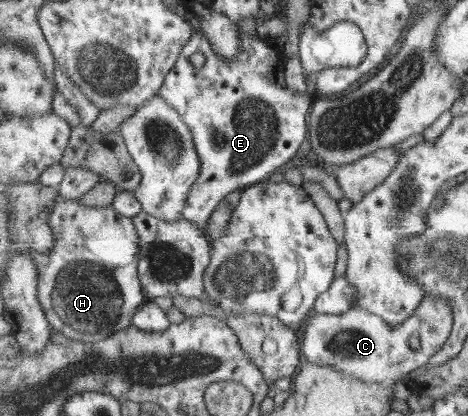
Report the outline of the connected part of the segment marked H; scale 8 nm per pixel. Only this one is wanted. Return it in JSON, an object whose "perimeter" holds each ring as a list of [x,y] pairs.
{"perimeter":[[[60,193],[56,197],[56,202],[52,205],[49,210],[51,214],[51,228],[53,228],[53,236],[55,236],[53,254],[47,255],[43,261],[39,261],[39,302],[41,302],[42,308],[45,310],[47,319],[51,322],[53,329],[56,332],[65,334],[68,339],[83,340],[92,343],[92,341],[98,341],[114,335],[122,329],[127,329],[133,324],[134,315],[138,312],[140,307],[148,300],[146,298],[146,293],[142,287],[142,281],[139,278],[139,259],[141,252],[141,247],[139,247],[139,235],[135,225],[133,225],[132,218],[119,215],[116,209],[112,206],[88,206],[83,205],[80,198],[66,198]]]}

